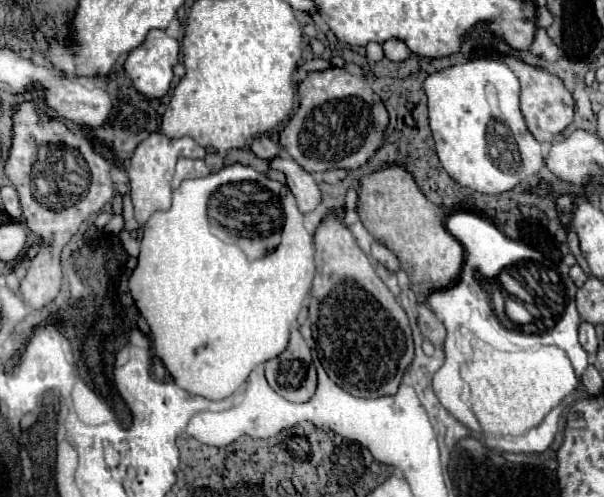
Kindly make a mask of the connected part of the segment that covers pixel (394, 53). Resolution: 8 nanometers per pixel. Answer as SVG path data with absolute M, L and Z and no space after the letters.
M389 39L389 41L385 41L385 43L383 43L383 51L385 51L385 57L387 57L389 61L405 61L407 57L411 57L409 47L407 47L403 41L399 41L399 39Z

